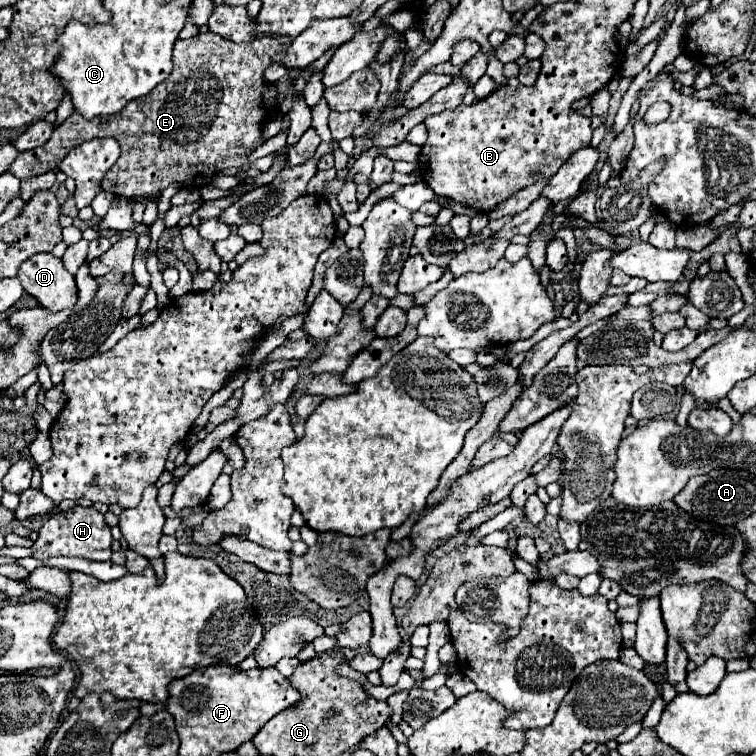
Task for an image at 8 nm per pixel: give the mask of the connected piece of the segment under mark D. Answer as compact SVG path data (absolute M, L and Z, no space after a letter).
M37 254L21 264L17 274L27 294L49 312L73 308L77 304L75 276L69 274L53 254Z

